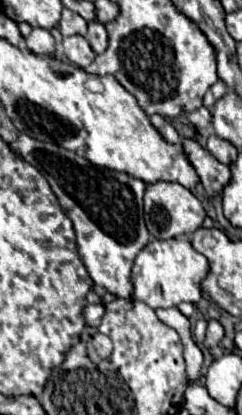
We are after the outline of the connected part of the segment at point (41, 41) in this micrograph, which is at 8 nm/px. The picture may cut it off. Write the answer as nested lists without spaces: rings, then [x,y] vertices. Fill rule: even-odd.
[[[35,28],[29,36],[25,36],[25,44],[35,54],[55,54],[55,40],[49,30]]]

